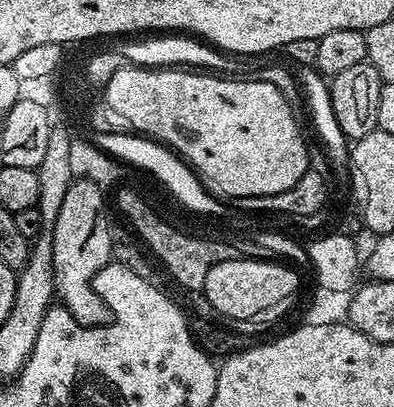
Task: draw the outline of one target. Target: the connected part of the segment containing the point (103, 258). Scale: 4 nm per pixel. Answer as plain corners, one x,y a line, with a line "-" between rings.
90,179
73,181
66,192
66,200
62,200
58,220
50,226
52,270
56,274
55,293
80,326
106,326
112,321
110,308
97,296
92,286
96,273
108,265
112,258
114,243
104,195
105,191
100,185

